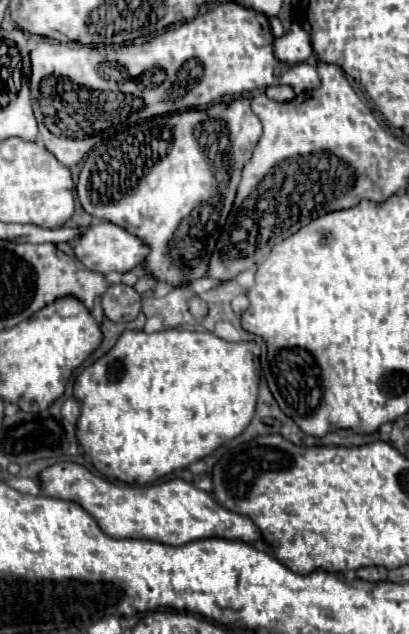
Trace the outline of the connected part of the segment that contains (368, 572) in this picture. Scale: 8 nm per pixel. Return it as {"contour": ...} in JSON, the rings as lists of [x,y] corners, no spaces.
{"contour":[[[365,566],[365,568],[359,568],[357,570],[357,578],[369,580],[369,582],[387,580],[387,570],[383,566]]]}

